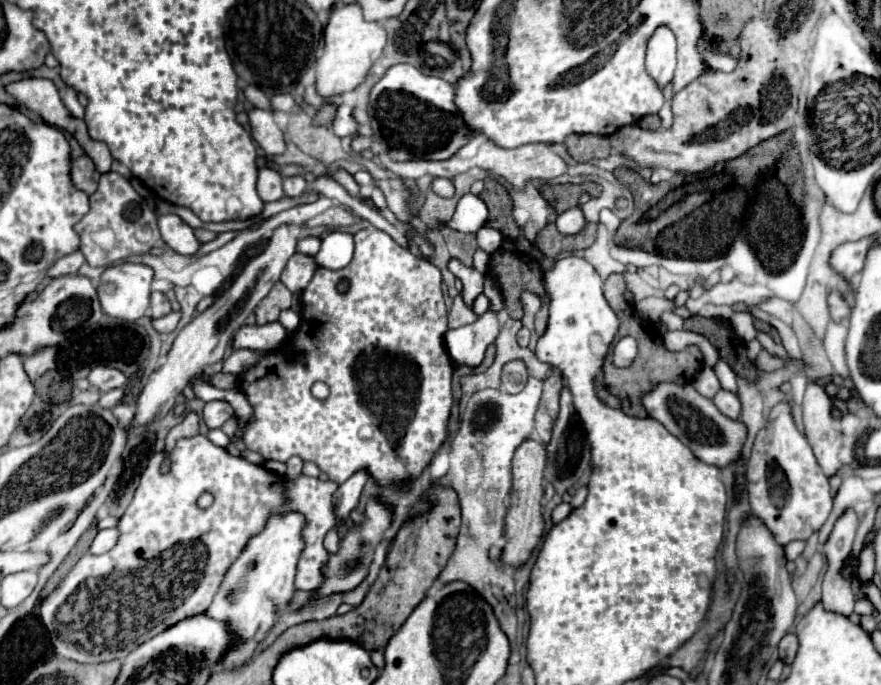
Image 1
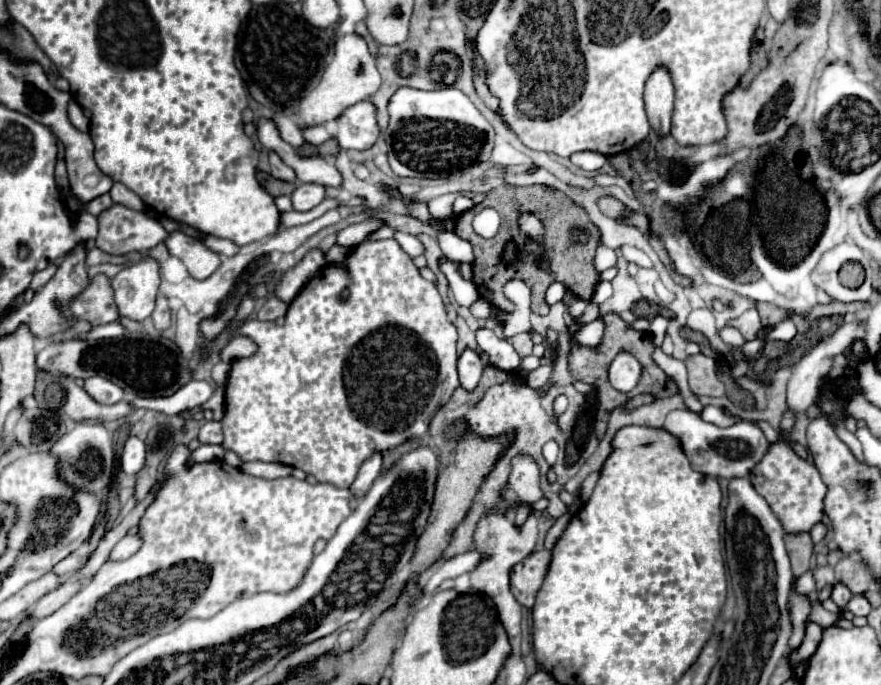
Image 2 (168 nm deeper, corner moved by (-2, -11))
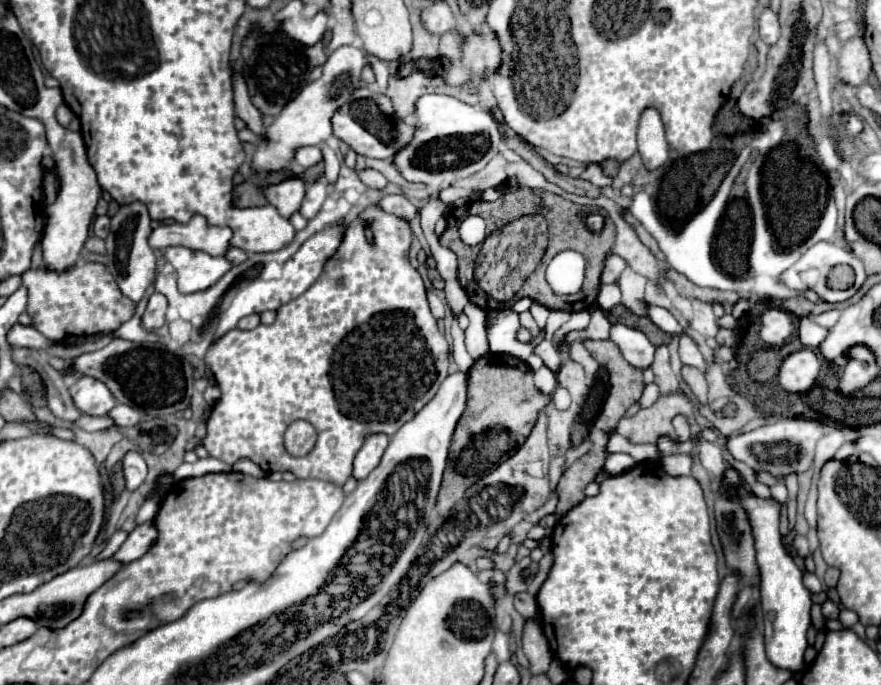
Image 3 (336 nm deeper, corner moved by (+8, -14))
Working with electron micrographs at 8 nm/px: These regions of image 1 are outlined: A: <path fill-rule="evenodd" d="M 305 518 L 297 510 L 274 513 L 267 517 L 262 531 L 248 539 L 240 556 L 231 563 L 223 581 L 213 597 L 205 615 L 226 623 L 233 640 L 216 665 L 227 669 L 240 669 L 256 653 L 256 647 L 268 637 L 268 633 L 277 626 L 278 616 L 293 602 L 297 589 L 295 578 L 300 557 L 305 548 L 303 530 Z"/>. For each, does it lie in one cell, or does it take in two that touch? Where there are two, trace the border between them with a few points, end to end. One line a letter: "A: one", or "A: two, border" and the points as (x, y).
A: one

